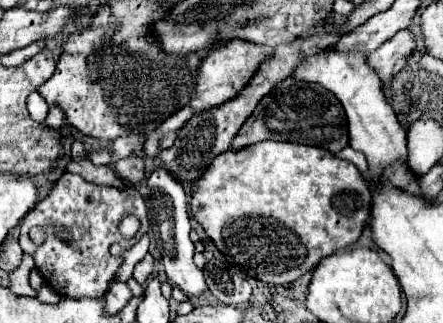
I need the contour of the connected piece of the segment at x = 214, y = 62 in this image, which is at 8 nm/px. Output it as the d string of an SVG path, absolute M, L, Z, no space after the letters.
M230 39L230 43L222 43L222 47L214 47L198 75L196 75L196 93L190 101L190 105L194 109L210 109L210 107L218 107L218 103L226 103L226 99L234 99L234 95L238 95L238 91L242 91L242 87L246 87L246 83L250 83L250 75L254 75L254 71L258 71L258 63L262 63L262 59L266 59L266 55L270 55L270 47L258 47L254 43L246 43L242 39Z

